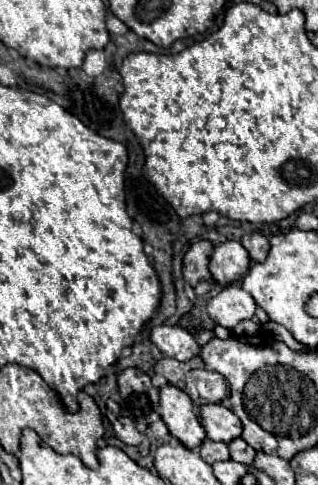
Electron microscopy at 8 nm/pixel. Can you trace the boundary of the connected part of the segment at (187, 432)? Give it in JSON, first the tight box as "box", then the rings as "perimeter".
{"box":[158,385,206,449],"perimeter":[[[174,385],[160,387],[160,409],[158,409],[162,421],[170,429],[170,433],[184,443],[188,449],[200,447],[200,443],[206,439],[204,427],[200,425],[192,399]]]}

